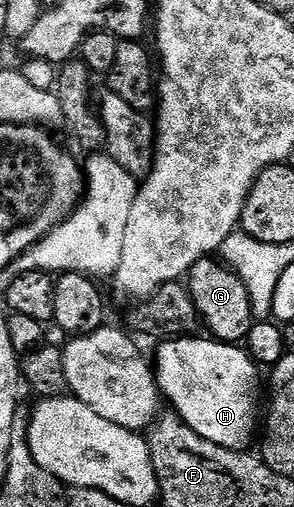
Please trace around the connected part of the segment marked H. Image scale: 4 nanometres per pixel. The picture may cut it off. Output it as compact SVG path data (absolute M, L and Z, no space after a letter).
M170 338L158 348L158 368L156 364L156 385L159 393L175 408L177 419L191 428L202 440L215 444L217 448L242 450L250 439L255 439L254 407L258 404L258 372L255 364L241 347L224 344L213 338Z

